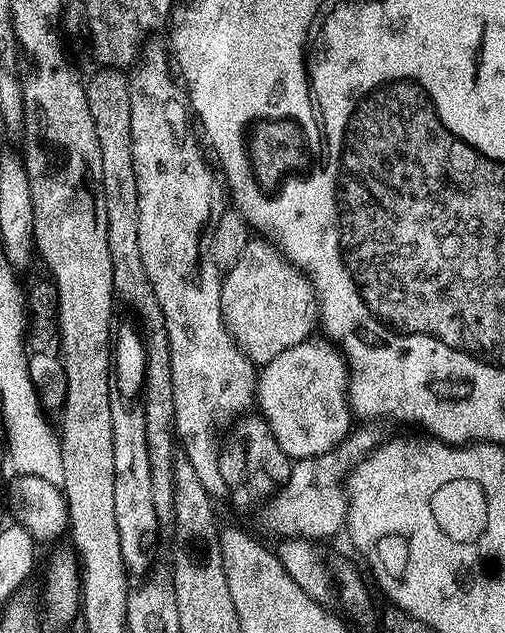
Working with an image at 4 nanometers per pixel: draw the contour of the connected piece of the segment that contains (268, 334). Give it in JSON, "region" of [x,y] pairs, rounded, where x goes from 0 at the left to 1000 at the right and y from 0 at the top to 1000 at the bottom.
{"region":[[[523,376],[495,378],[481,401],[473,401],[463,417],[451,419],[438,445],[438,488],[461,539],[477,548],[485,564],[511,578],[523,578],[537,572],[537,566],[560,559],[560,553],[576,553],[576,547],[592,547],[592,540],[614,536],[622,529],[620,517],[626,520],[632,512],[620,447],[556,400],[547,385]]]}

